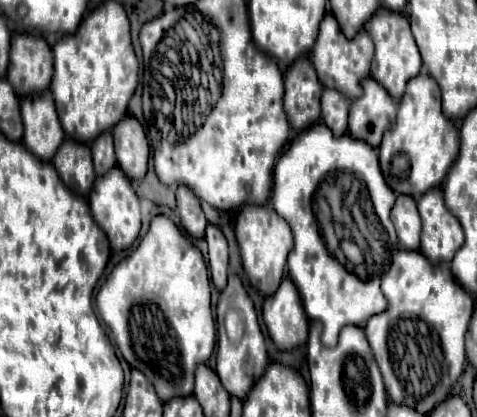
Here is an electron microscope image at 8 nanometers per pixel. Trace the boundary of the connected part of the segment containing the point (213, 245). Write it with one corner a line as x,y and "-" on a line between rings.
208,224
206,240
208,240
208,264
210,264
212,282
218,290
222,290
226,286
226,276
228,276
228,242
222,230
214,224

